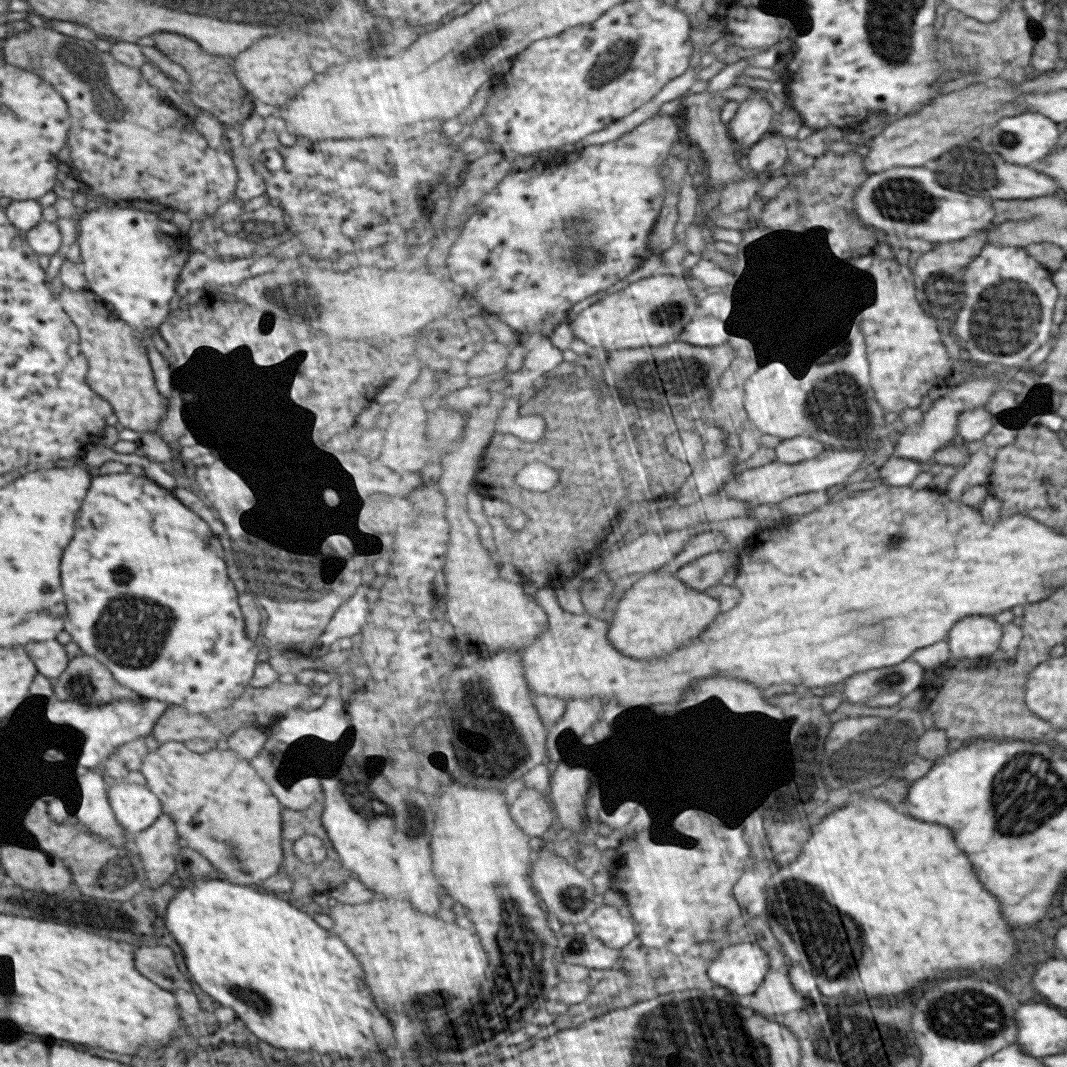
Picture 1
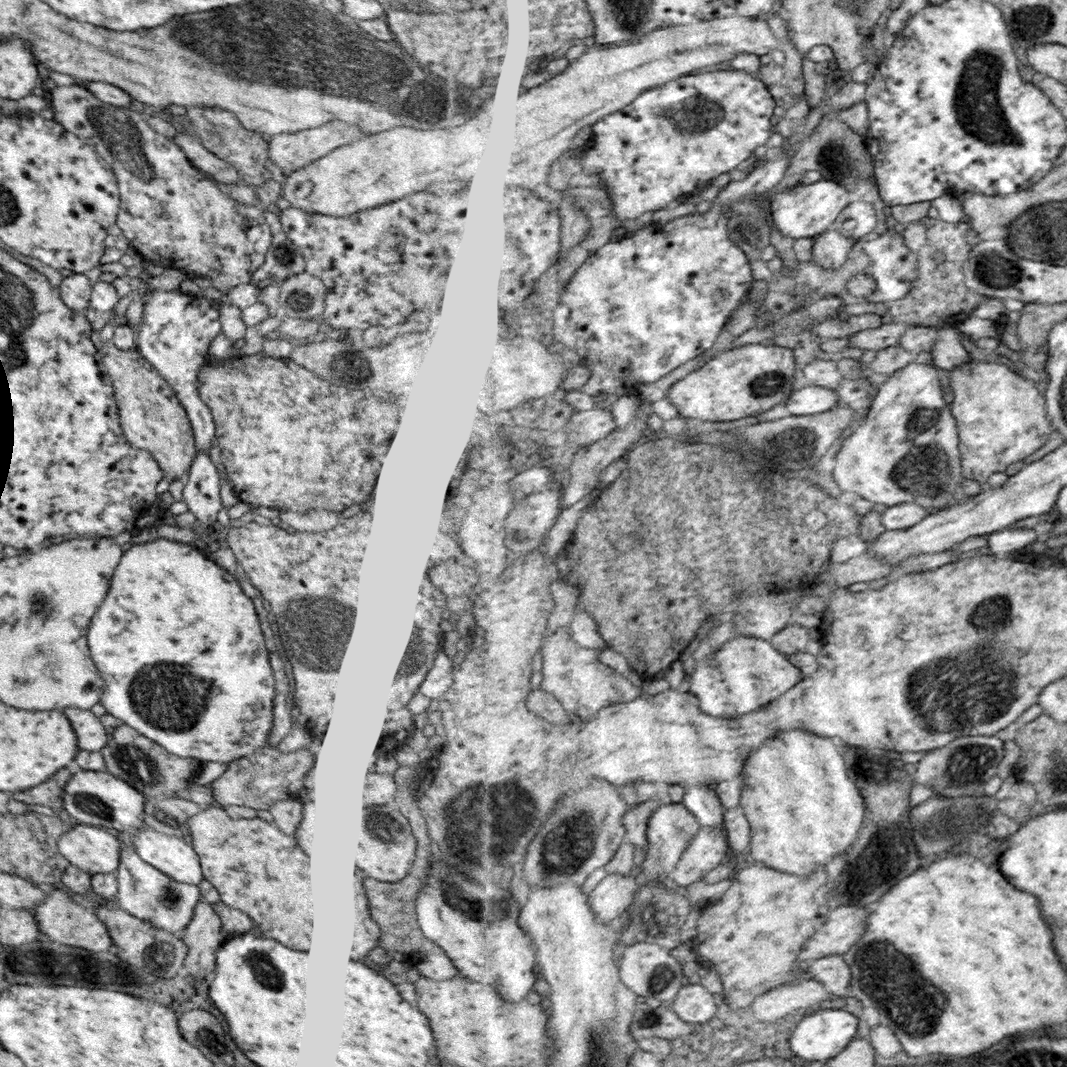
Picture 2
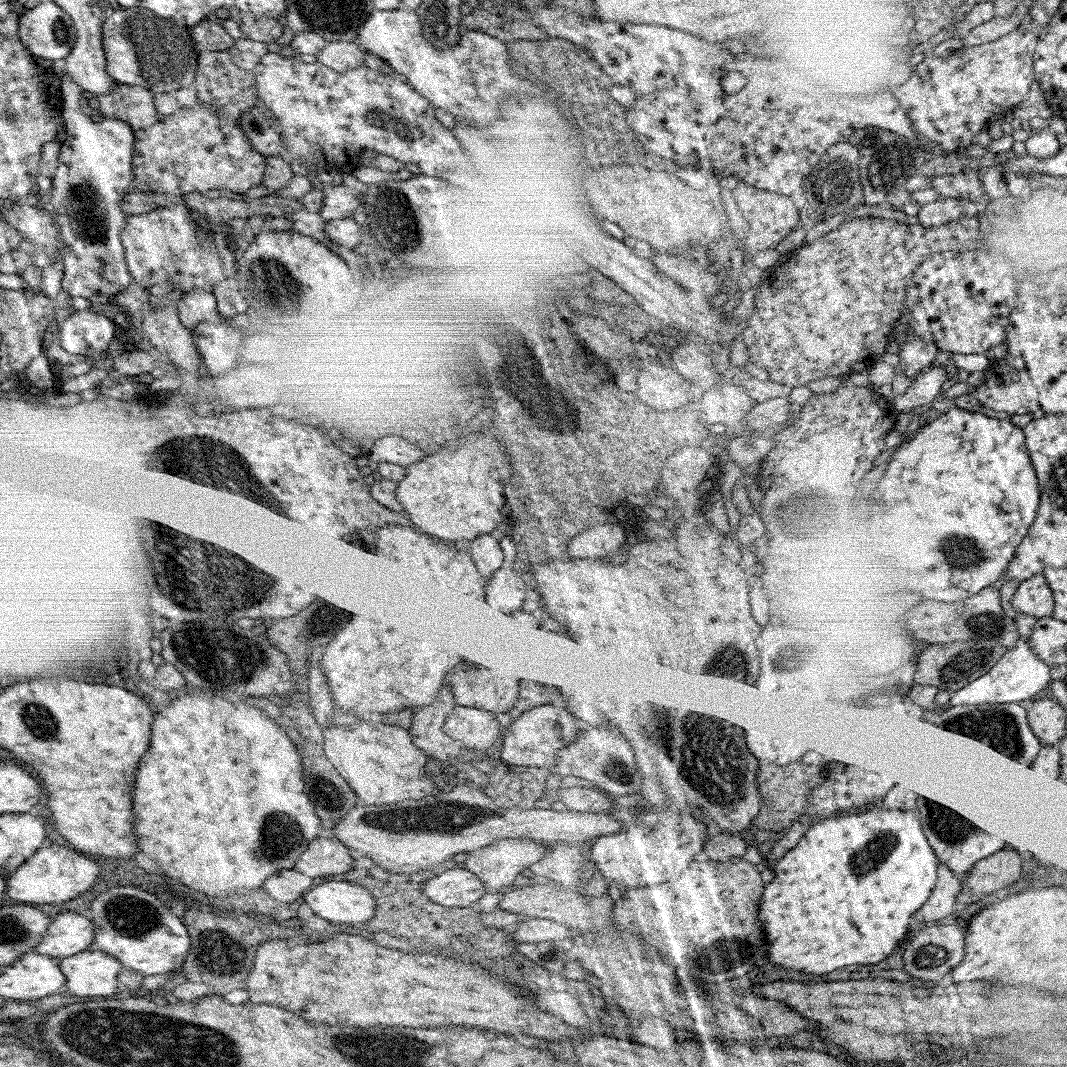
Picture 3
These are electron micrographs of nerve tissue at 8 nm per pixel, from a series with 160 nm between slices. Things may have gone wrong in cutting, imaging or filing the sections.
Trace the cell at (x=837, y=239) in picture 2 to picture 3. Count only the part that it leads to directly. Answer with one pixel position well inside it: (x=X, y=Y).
(x=340, y=57)

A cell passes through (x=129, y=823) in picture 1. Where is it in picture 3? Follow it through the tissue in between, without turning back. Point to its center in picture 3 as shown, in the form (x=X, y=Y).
(x=1020, y=676)

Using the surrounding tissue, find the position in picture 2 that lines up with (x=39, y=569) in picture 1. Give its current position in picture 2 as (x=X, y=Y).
(x=72, y=635)

